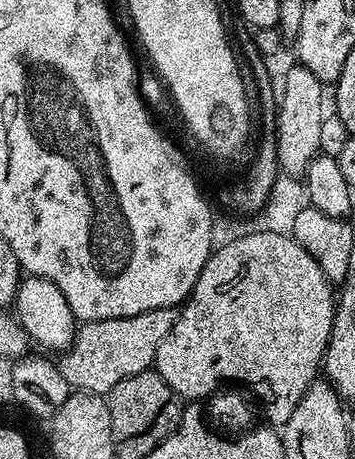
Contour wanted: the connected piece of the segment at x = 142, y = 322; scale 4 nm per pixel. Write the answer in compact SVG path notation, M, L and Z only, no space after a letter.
M180 306L151 309L137 316L85 322L79 327L75 341L59 359L62 376L72 390L107 395L127 376L149 369L156 359L158 345L169 335L181 315Z

